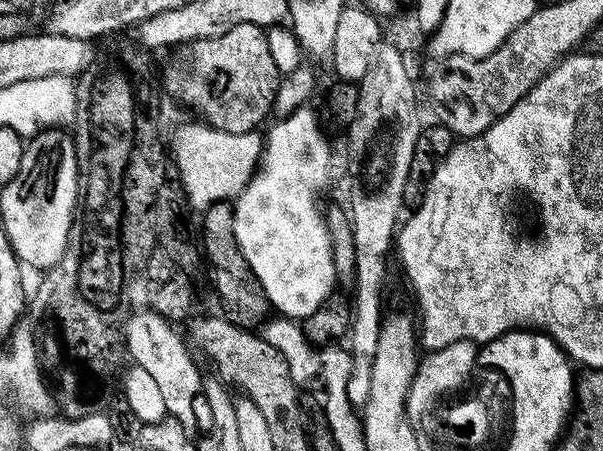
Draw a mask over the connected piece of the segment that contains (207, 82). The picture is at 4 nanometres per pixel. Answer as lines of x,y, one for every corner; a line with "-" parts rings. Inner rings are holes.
241,23
240,26
233,27
231,31
226,31
225,35
220,35
217,38
205,38
203,40
193,41
186,46
167,66
161,69
161,85
165,90
166,96
169,98
176,97
183,105
188,105
195,113
200,113
202,120
208,125
212,125
214,129
220,129
226,133
250,133
258,130
259,124
267,117
267,112
272,112
275,103
275,92
279,89
281,74
277,63
273,61
273,54
269,49
269,39
267,38
265,29
261,25
254,25
253,23

